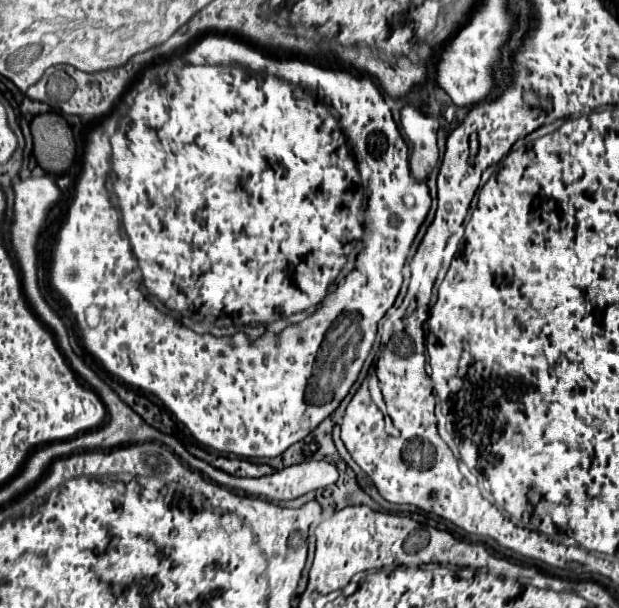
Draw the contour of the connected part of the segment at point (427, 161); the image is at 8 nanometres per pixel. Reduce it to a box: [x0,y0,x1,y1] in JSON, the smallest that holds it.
[400,105,438,179]

